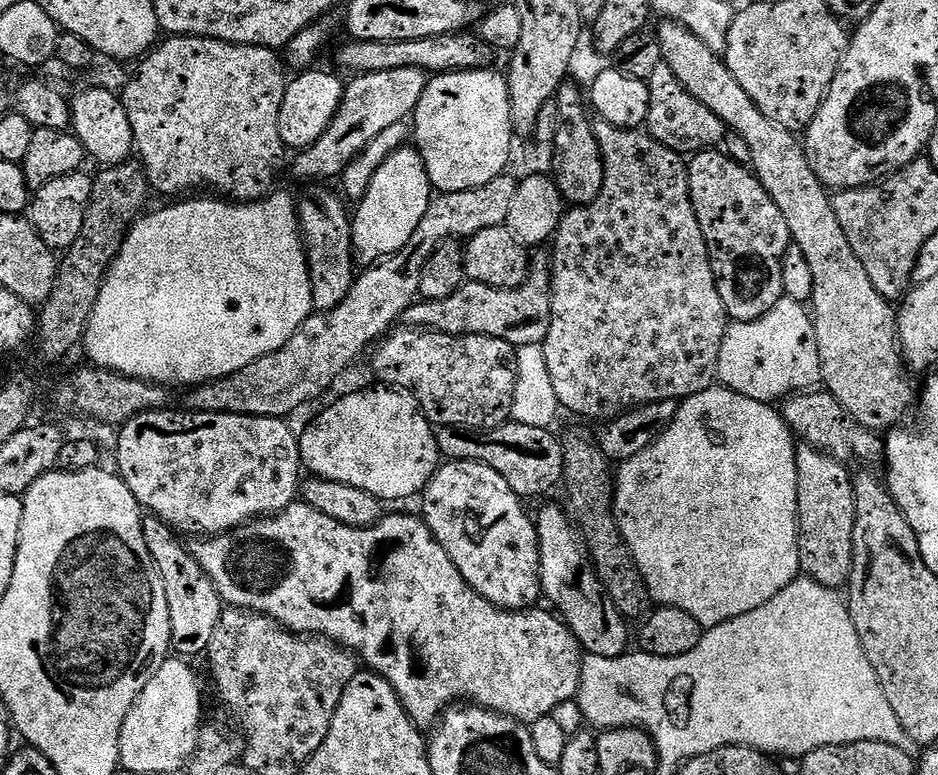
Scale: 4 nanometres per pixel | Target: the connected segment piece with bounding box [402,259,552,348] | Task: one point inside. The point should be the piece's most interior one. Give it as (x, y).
(521, 316)

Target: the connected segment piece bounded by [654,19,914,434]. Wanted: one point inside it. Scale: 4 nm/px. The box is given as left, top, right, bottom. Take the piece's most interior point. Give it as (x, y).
(861, 367)

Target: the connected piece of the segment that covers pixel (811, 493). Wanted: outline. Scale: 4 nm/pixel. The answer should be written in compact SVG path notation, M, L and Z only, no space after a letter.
M808 444L797 447L800 570L807 579L837 590L852 579L854 562L854 476L844 468L841 461Z

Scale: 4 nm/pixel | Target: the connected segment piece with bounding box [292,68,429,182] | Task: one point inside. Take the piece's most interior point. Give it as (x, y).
(374, 101)

